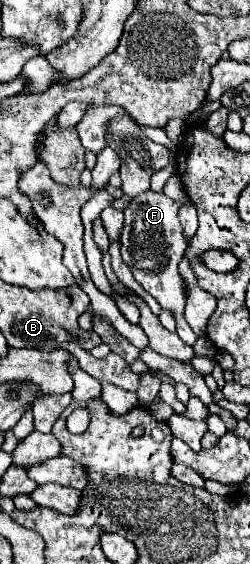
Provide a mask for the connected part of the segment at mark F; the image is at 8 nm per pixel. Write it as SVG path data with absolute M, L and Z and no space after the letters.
M147 190L131 200L131 204L125 208L125 226L121 232L121 256L123 262L131 268L135 280L161 304L163 310L169 310L175 316L177 322L177 334L179 338L193 346L197 336L191 330L191 326L183 318L185 308L185 290L183 280L179 276L179 262L189 246L189 242L183 238L183 228L179 226L179 208L183 206L183 200L171 200L165 194Z

